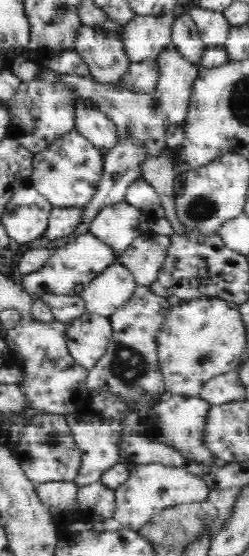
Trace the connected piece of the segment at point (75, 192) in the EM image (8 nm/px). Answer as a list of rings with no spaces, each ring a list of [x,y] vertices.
[[[71,129],[66,133],[59,134],[45,148],[35,153],[31,180],[33,187],[39,191],[55,207],[85,207],[95,196],[99,182],[103,176],[105,166],[104,154],[100,148],[93,145],[89,139],[81,134],[77,129]]]

